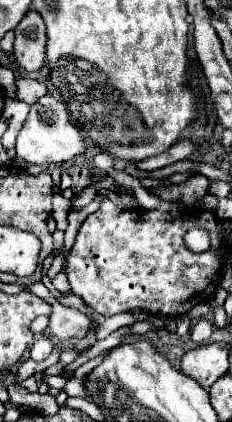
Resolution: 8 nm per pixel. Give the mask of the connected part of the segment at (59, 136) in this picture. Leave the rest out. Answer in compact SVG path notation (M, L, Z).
M47 94L31 106L29 116L23 122L23 128L17 136L17 158L23 158L25 162L31 164L59 164L65 160L73 160L83 152L85 140L77 132L75 124L69 118L69 110L61 100Z

